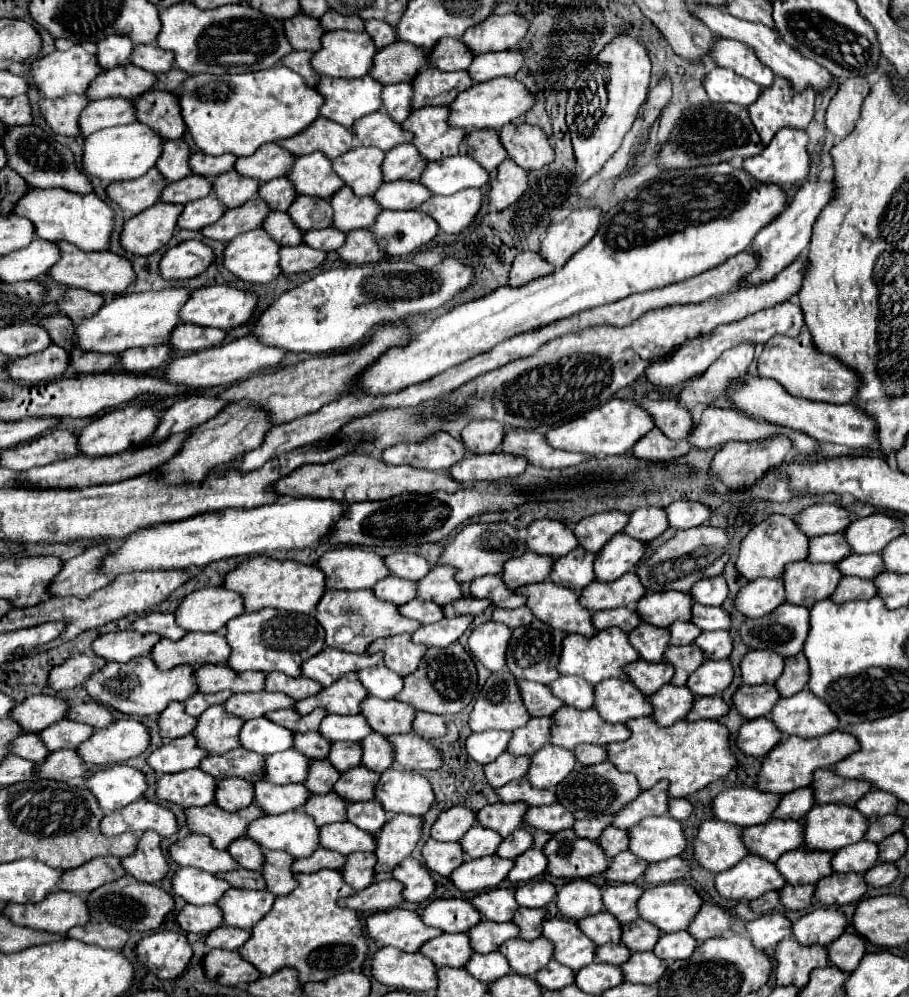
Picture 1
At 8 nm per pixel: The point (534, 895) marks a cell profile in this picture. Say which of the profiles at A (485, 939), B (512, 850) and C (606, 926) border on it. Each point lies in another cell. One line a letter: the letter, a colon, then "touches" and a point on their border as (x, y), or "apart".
A: apart
B: apart
C: apart

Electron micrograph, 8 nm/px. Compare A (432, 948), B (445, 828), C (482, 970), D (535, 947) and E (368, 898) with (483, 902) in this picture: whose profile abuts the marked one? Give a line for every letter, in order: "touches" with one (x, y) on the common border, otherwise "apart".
A: apart
B: apart
C: apart
D: apart
E: apart

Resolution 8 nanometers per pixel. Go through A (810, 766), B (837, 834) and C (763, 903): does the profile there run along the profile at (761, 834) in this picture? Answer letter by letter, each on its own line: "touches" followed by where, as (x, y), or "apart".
A: apart
B: touches (803, 832)
C: apart

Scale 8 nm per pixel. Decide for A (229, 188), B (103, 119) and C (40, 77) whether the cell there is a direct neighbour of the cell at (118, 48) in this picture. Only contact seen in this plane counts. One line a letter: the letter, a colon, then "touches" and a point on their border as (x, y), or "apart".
A: apart
B: apart
C: touches (98, 63)

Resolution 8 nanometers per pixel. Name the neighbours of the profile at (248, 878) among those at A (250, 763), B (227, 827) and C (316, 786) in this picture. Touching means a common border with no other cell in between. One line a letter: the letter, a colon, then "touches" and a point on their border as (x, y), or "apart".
A: apart
B: apart
C: apart

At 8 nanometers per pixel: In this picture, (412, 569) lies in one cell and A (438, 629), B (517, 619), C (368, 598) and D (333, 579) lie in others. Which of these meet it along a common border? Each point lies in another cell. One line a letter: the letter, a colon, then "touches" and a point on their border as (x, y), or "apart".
A: apart
B: apart
C: apart
D: touches (386, 566)

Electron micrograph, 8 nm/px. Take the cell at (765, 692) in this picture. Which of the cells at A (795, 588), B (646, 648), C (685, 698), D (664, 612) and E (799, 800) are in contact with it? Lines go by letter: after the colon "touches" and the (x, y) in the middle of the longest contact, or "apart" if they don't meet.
A: apart
B: apart
C: apart
D: apart
E: apart

